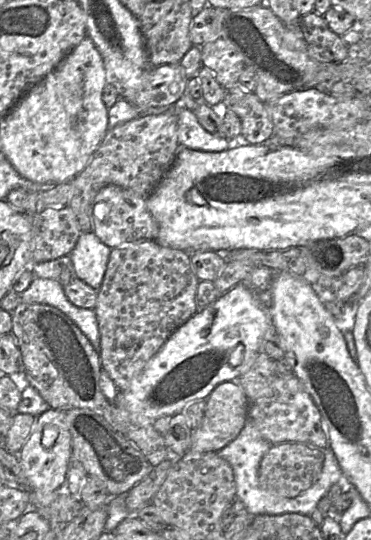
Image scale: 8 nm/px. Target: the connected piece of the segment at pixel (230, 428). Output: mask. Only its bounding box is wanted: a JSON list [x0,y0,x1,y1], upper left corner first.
[190,380,249,452]

